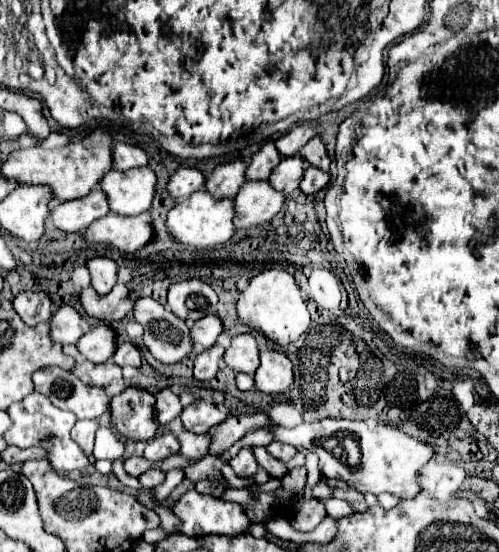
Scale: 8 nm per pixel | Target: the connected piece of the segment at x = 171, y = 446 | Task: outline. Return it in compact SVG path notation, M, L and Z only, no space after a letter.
M163 434L163 436L155 436L147 442L147 448L143 452L143 458L149 462L159 462L165 460L173 454L177 454L181 448L179 440L173 434Z

